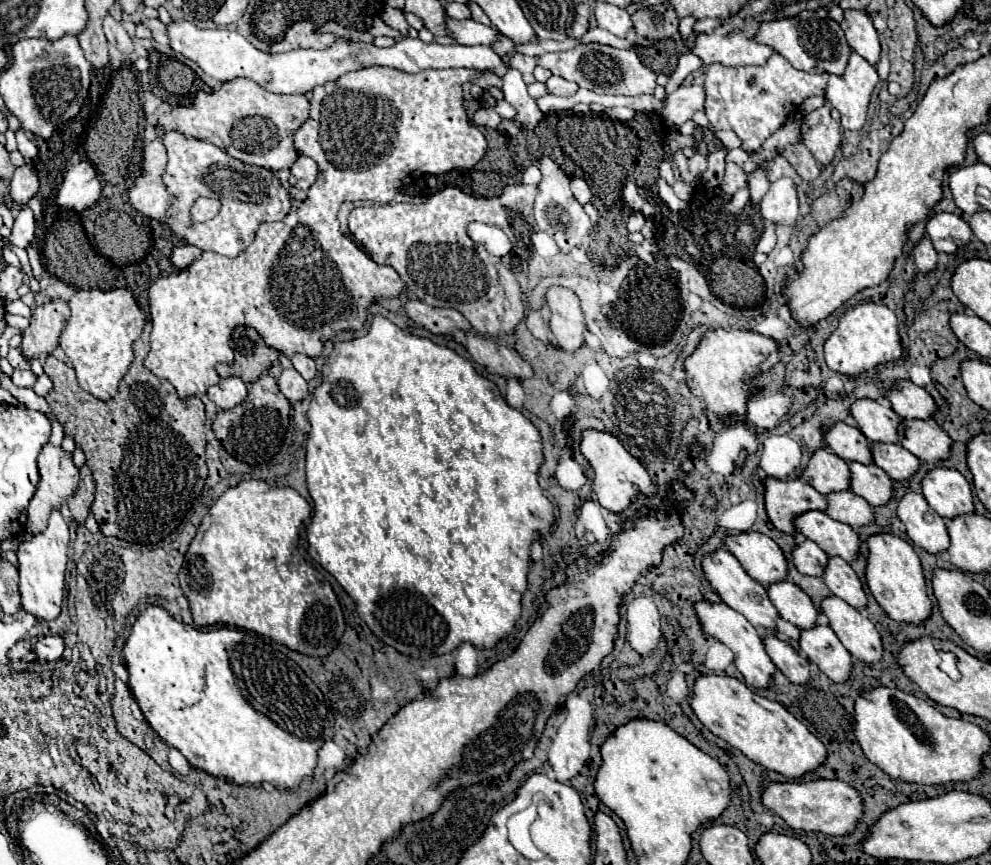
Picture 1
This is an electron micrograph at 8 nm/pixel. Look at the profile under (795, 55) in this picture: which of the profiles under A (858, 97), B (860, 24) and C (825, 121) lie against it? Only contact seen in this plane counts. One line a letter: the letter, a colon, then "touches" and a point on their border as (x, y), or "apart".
A: touches (845, 67)
B: touches (844, 37)
C: apart

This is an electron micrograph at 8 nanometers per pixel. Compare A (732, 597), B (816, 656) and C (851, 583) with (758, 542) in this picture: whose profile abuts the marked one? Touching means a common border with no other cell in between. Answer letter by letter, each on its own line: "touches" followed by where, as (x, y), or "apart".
A: touches (744, 568)
B: apart
C: apart

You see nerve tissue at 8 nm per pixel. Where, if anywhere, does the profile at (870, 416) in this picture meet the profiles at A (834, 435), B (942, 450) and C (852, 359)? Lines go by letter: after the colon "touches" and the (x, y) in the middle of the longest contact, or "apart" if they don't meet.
A: touches (862, 432)
B: touches (898, 431)
C: apart

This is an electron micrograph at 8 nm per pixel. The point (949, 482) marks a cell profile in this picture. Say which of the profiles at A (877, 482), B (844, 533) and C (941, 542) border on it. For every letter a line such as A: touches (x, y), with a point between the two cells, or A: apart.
A: apart
B: apart
C: touches (932, 507)

